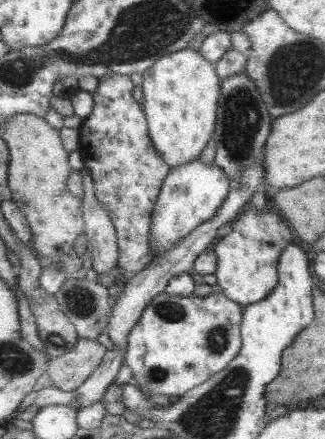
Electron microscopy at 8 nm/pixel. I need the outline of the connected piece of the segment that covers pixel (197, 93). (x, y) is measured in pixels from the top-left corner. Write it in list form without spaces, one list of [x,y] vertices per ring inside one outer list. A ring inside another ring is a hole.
[[[188,48],[159,58],[157,63],[143,75],[144,82],[141,84],[141,90],[145,101],[142,105],[149,119],[150,137],[164,157],[164,161],[174,168],[200,158],[217,130],[218,102],[222,96],[224,79],[218,74],[216,64],[206,59],[200,50]]]

